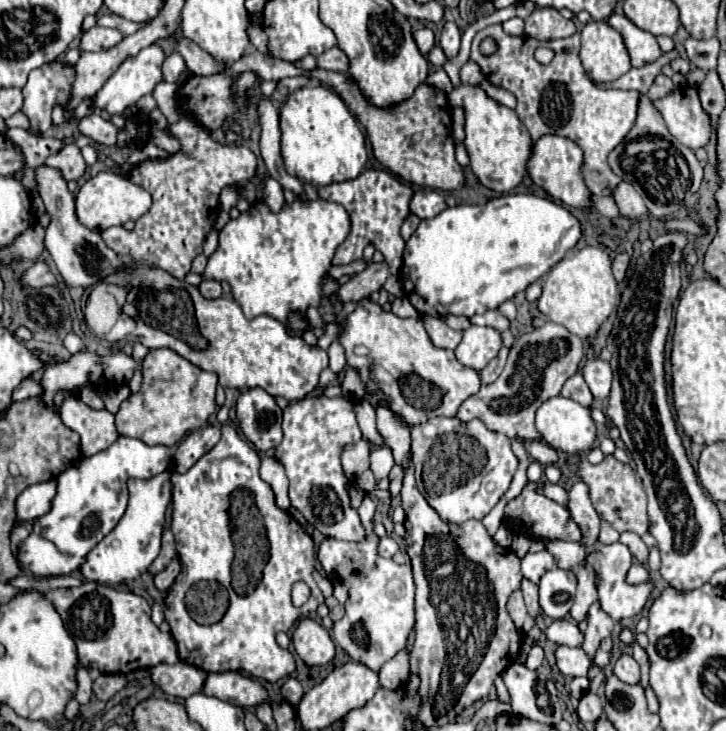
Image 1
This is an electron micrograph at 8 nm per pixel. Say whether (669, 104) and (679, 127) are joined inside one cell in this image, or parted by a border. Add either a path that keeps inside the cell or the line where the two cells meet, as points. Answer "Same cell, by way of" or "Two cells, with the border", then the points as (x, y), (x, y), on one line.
Same cell, by way of (675, 125)

